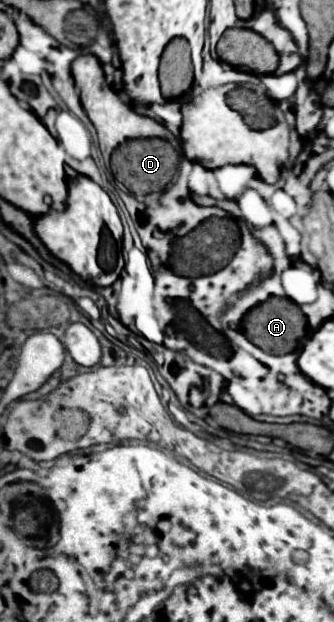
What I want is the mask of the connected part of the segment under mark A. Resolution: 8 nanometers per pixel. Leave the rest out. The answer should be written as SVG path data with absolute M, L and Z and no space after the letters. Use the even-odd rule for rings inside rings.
M271 296L257 308L253 308L247 318L243 318L243 334L259 348L263 348L269 354L289 354L295 352L297 342L307 334L307 316L301 312L301 308L289 300L289 298L277 298ZM245 320L247 320L247 330L245 330ZM301 322L305 322L305 330L301 330Z

